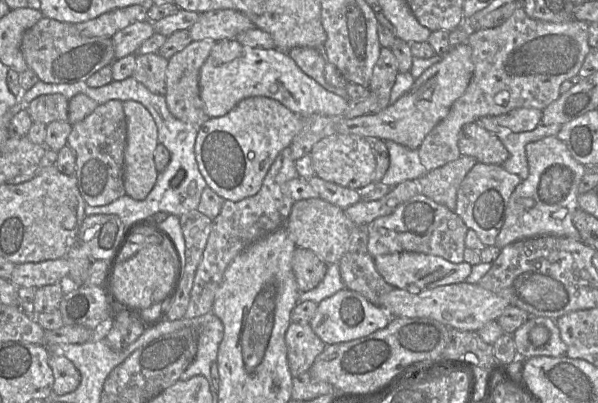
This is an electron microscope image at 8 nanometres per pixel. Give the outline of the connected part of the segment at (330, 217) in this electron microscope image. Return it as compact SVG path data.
M317 197L295 201L285 227L296 246L313 251L329 265L339 263L347 251L354 225L344 209Z

